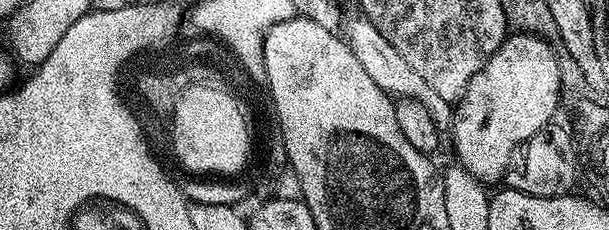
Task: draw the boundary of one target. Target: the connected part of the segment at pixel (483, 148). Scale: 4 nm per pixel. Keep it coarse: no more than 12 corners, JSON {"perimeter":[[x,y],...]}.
{"perimeter":[[510,35],[456,101],[453,148],[486,186],[557,112],[550,41]]}

